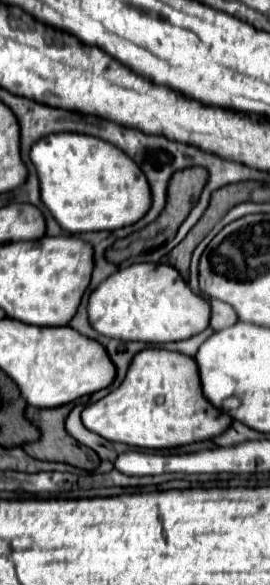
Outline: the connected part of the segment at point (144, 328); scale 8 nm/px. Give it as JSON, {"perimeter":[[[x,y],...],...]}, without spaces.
{"perimeter":[[[135,263],[107,277],[89,297],[91,325],[111,339],[169,343],[189,339],[209,327],[211,305],[195,295],[179,271],[163,263]]]}

